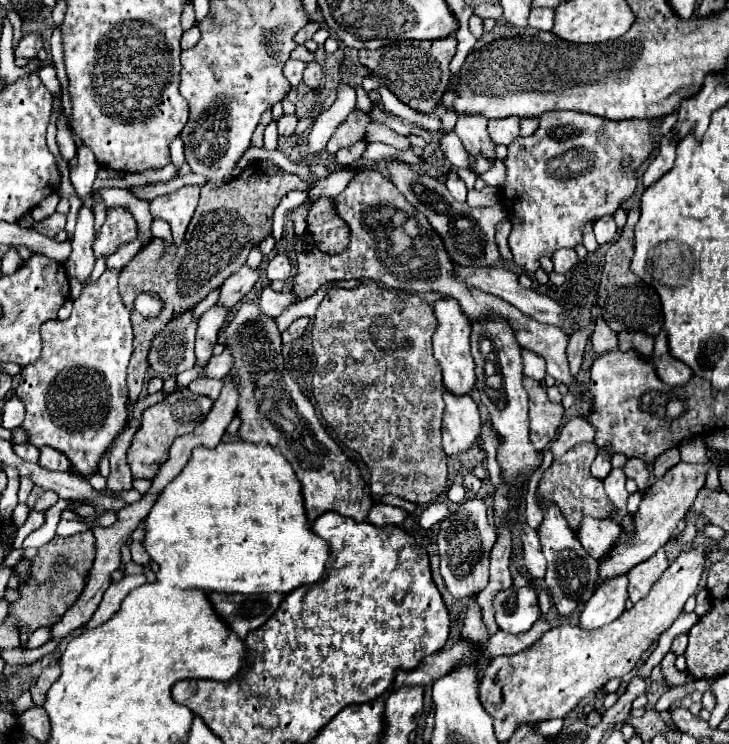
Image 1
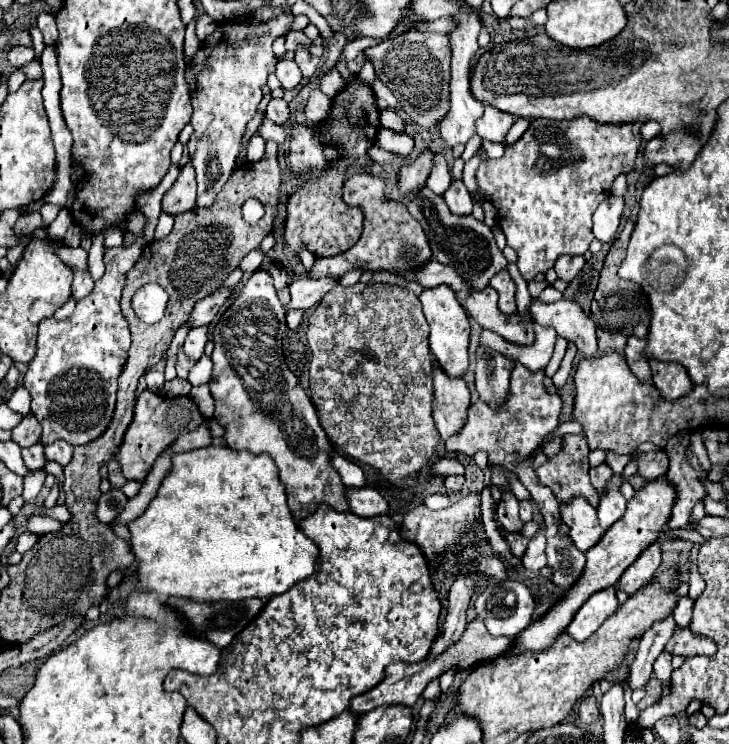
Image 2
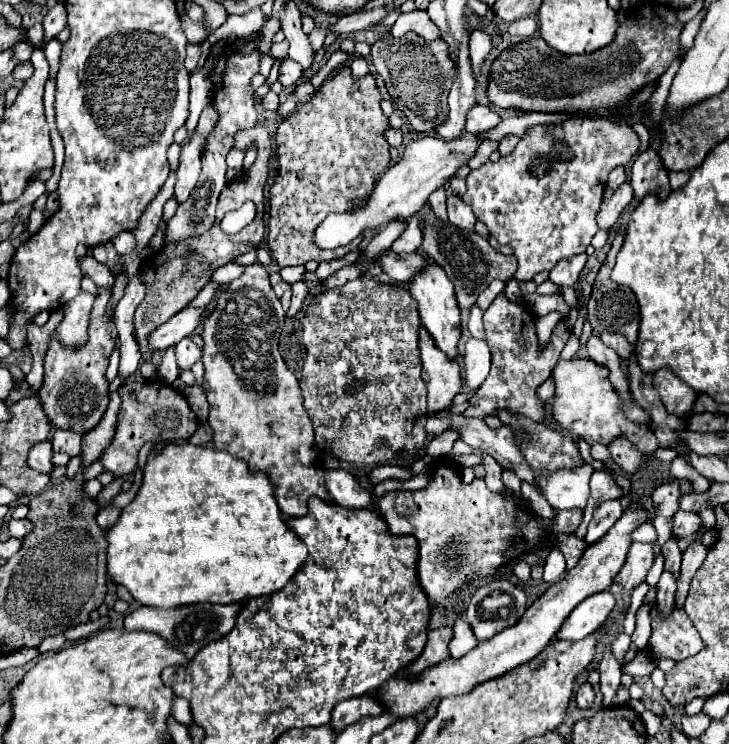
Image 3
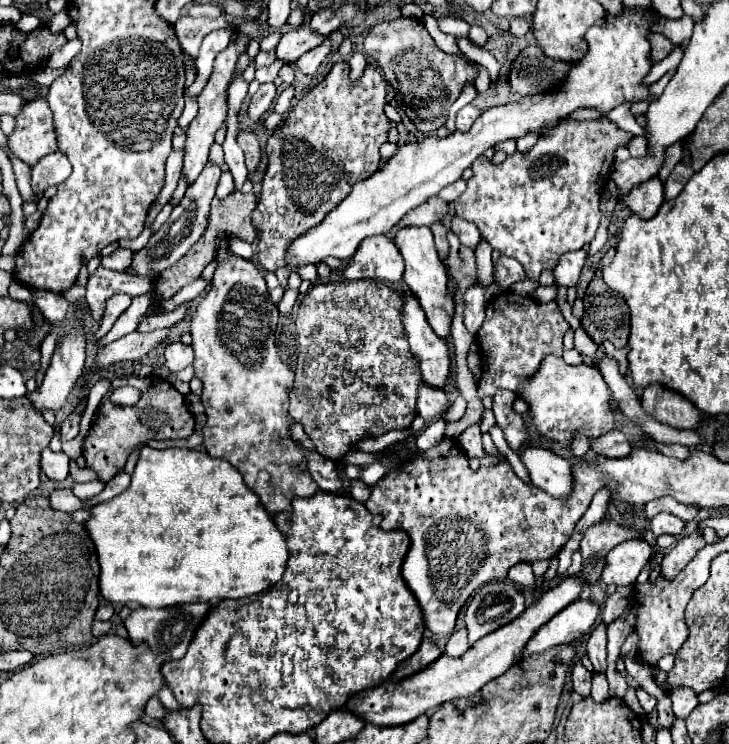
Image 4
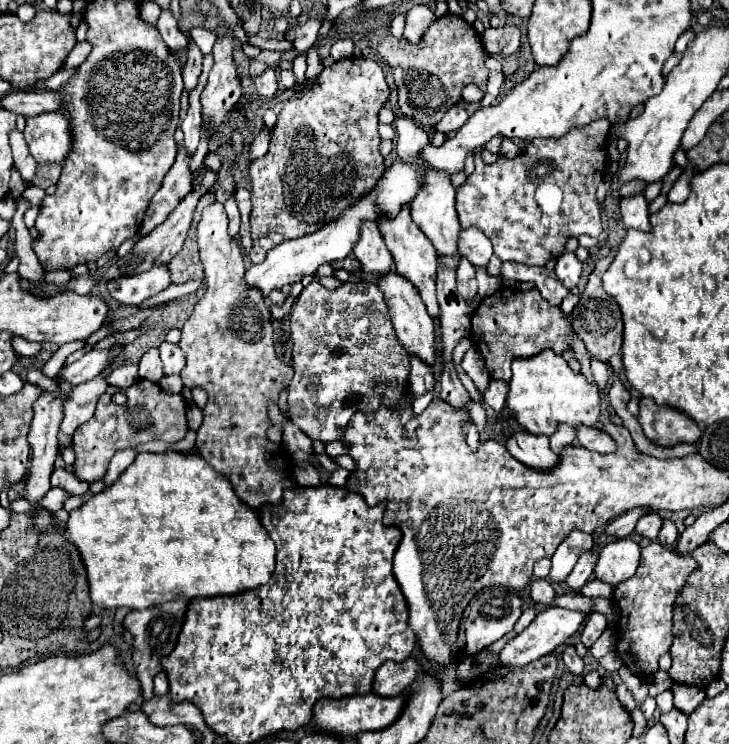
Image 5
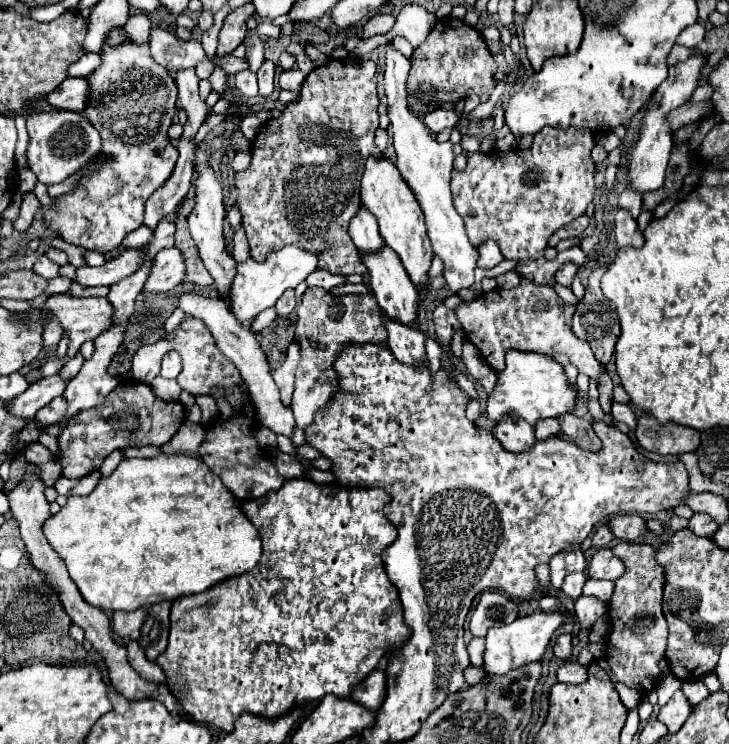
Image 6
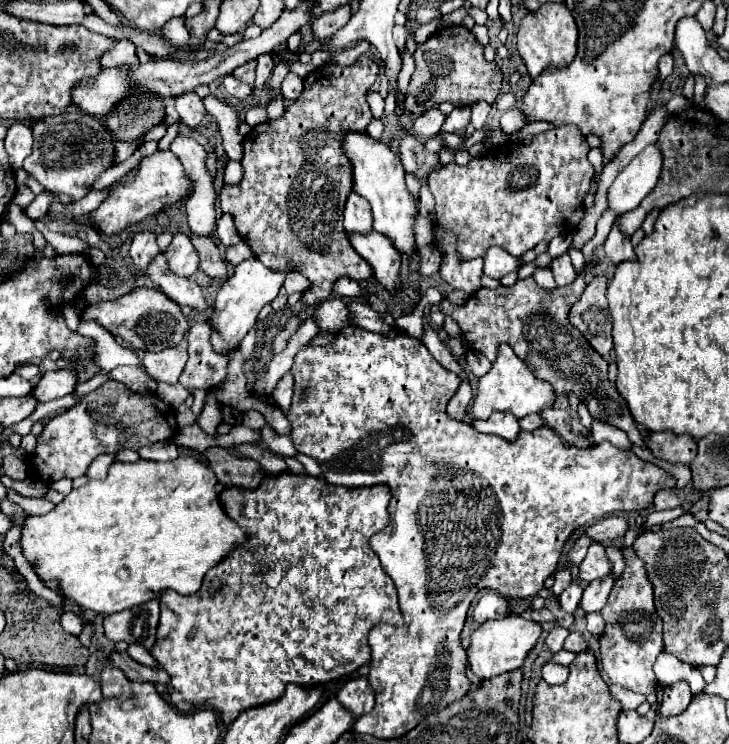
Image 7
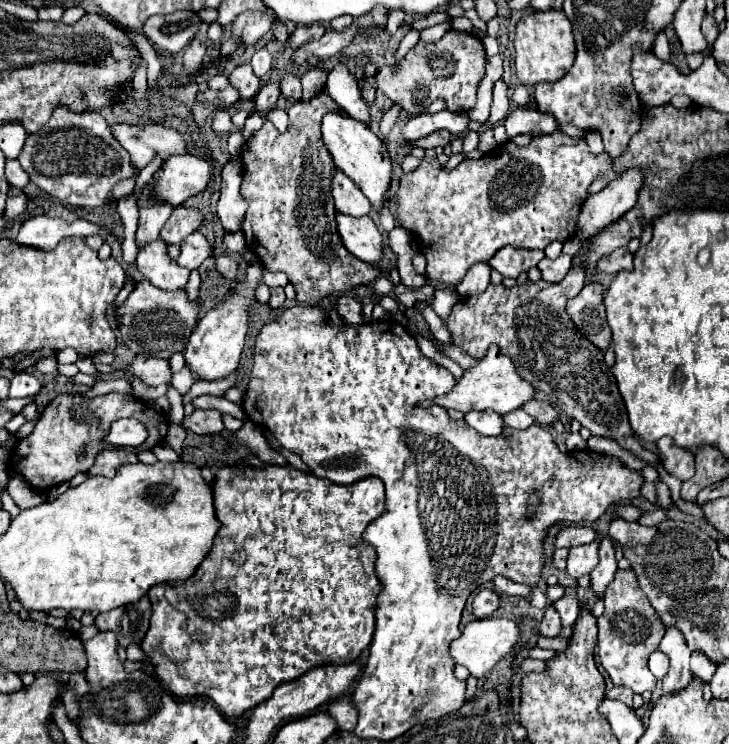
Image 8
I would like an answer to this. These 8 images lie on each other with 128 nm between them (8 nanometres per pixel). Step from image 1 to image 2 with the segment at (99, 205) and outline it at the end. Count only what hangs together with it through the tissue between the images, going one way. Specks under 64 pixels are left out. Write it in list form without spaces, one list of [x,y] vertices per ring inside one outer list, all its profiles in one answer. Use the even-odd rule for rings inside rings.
[[[104,234],[92,236],[92,248],[88,252],[88,266],[90,266],[90,276],[98,280],[104,274],[104,262],[102,262],[102,246],[104,246]]]

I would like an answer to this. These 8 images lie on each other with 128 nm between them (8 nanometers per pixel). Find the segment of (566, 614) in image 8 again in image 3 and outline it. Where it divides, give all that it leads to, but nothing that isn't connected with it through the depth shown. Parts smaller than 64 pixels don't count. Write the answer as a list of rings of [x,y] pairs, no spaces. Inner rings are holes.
[[[612,500],[612,502],[604,502],[596,508],[594,512],[594,518],[588,526],[588,532],[586,532],[586,544],[594,544],[598,542],[612,526],[614,522],[624,514],[624,508],[622,508],[622,502],[620,500]],[[650,522],[642,524],[642,528],[636,528],[632,532],[632,542],[652,542],[652,540],[656,540],[656,530],[652,528]]]

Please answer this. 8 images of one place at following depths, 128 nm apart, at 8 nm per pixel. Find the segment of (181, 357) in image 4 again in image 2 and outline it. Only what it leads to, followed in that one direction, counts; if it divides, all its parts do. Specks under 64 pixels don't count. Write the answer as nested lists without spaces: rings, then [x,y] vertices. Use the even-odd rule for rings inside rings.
[[[202,326],[202,328],[194,328],[194,330],[190,330],[188,332],[188,336],[186,336],[186,342],[184,342],[184,346],[182,346],[182,350],[184,350],[184,354],[192,360],[192,362],[196,362],[196,360],[200,360],[200,356],[202,356],[202,352],[204,352],[204,346],[206,346],[206,326]]]

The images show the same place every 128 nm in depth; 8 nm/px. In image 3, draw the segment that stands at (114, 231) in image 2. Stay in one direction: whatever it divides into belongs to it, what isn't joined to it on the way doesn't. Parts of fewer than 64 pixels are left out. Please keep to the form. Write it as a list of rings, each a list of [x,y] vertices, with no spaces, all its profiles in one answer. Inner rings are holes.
[[[122,232],[120,236],[116,236],[112,240],[112,244],[114,244],[114,248],[116,248],[118,254],[128,254],[128,252],[132,252],[136,248],[136,238],[134,238],[134,234]]]

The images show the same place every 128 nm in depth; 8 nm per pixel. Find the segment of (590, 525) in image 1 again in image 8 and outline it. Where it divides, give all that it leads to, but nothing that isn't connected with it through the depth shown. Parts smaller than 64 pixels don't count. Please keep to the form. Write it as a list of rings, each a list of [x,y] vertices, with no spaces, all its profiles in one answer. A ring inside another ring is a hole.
[[[468,412],[464,414],[464,422],[466,426],[482,432],[484,436],[498,436],[504,428],[502,418],[496,412]]]

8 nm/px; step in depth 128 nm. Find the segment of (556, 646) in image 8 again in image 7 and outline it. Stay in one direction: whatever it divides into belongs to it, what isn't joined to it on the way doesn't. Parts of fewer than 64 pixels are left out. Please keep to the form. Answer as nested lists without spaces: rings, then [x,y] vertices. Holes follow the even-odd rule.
[[[570,632],[568,638],[566,638],[566,642],[564,642],[564,650],[568,650],[568,652],[580,652],[584,648],[588,648],[588,644],[584,642],[584,638],[578,632]]]

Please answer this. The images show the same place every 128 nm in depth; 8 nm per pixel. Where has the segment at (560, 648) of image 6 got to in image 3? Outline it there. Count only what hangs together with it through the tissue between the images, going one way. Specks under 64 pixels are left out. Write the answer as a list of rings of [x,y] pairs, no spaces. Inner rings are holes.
[[[588,682],[578,686],[578,690],[576,690],[576,702],[578,702],[580,708],[590,708],[592,706],[592,702],[594,702],[594,690],[592,690],[592,686]]]

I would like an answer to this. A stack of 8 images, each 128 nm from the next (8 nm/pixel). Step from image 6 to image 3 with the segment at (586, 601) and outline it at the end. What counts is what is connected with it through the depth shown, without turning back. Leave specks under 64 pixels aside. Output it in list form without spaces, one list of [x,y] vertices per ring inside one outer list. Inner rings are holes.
[[[606,648],[606,652],[602,654],[602,660],[598,662],[598,672],[600,672],[600,690],[604,694],[604,706],[616,706],[616,688],[620,684],[620,664],[618,660],[612,656],[612,652]]]

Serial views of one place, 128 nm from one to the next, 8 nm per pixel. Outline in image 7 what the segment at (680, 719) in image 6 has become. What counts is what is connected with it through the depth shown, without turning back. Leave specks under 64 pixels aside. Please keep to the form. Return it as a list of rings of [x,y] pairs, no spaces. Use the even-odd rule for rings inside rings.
[[[680,680],[680,682],[666,686],[664,698],[662,698],[662,704],[660,704],[660,714],[662,716],[680,714],[688,706],[690,698],[692,698],[692,692],[690,692],[690,686],[688,686],[686,680]]]

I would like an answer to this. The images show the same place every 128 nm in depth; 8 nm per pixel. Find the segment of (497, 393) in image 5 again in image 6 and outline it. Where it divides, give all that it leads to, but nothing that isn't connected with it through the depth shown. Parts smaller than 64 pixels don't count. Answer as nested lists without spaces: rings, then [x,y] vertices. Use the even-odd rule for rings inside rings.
[[[464,342],[462,362],[464,362],[468,374],[470,374],[472,378],[476,378],[476,380],[484,386],[486,392],[490,392],[492,386],[494,386],[494,382],[496,382],[496,374],[494,374],[494,370],[492,370],[486,362],[482,362],[480,352],[478,352],[478,348],[474,348],[474,344]]]

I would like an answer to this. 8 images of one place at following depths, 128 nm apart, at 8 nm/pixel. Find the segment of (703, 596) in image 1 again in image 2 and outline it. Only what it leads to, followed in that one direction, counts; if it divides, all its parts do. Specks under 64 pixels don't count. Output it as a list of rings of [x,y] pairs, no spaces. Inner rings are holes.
[[[694,544],[692,550],[690,550],[690,556],[688,556],[688,564],[690,564],[690,590],[688,590],[688,596],[692,600],[696,600],[700,596],[700,592],[704,590],[704,580],[700,578],[698,574],[698,568],[696,568],[696,556],[698,556],[698,550],[700,550],[700,544]]]

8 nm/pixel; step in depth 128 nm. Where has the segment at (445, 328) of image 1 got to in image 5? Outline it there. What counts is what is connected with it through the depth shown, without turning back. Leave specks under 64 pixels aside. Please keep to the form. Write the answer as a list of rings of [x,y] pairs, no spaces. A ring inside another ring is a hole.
[[[404,204],[402,212],[398,212],[392,220],[382,220],[378,224],[378,228],[386,240],[388,250],[392,252],[392,258],[396,262],[396,272],[400,272],[404,278],[408,278],[418,288],[418,292],[428,308],[428,314],[432,318],[436,318],[438,316],[438,302],[436,302],[436,256],[438,254],[436,254],[432,242],[426,240],[424,232],[412,222],[410,204]]]

